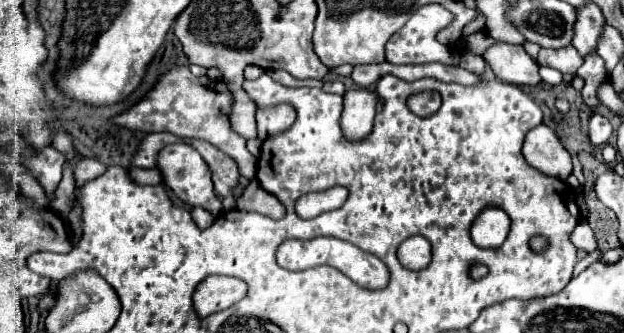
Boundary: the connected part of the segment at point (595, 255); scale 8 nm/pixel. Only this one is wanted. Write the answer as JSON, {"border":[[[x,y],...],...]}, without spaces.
{"border":[[[596,249],[596,251],[587,254],[587,256],[579,261],[573,271],[573,276],[572,278],[576,277],[576,275],[580,274],[582,271],[584,271],[584,269],[586,269],[587,267],[589,267],[590,265],[592,265],[592,263],[595,263],[597,261],[599,261],[599,259],[602,257],[603,253],[599,250]]]}

